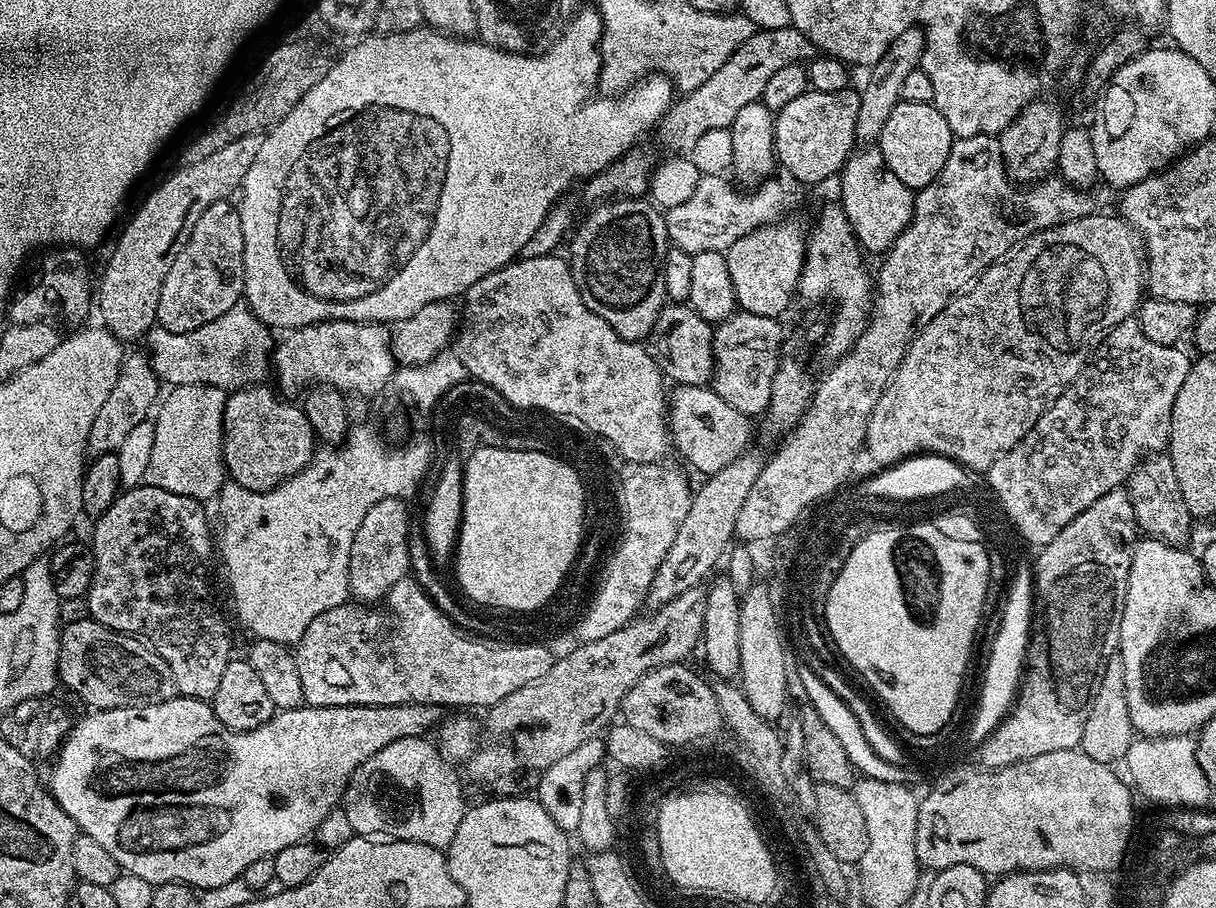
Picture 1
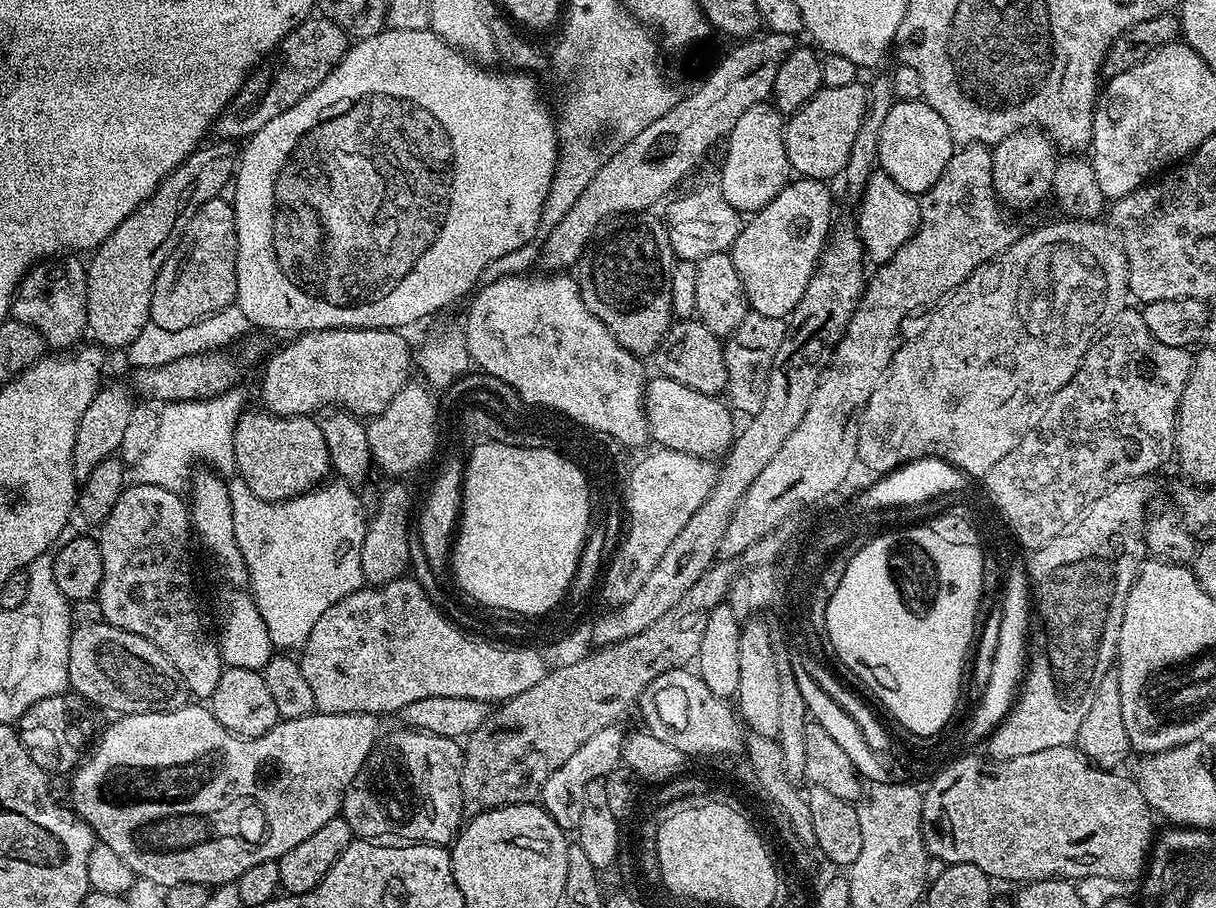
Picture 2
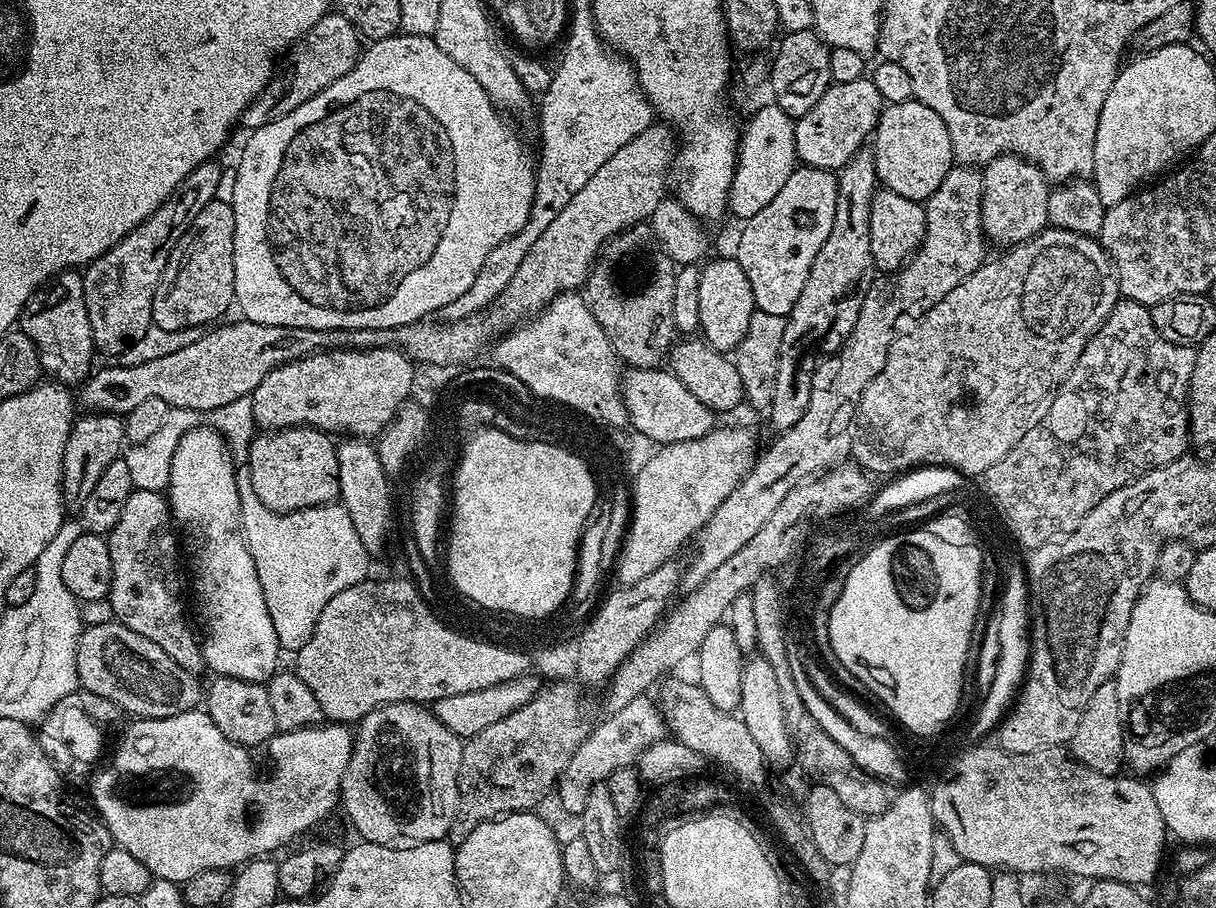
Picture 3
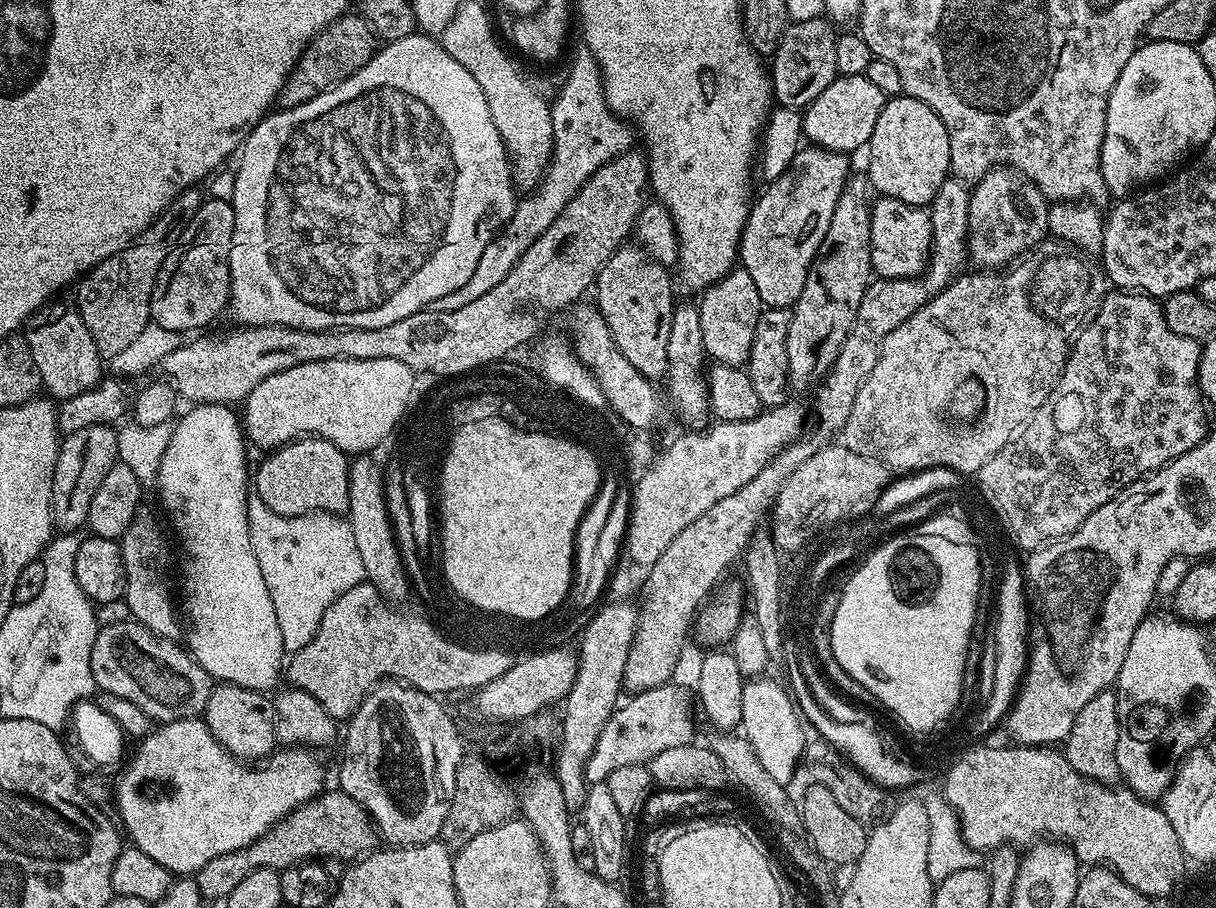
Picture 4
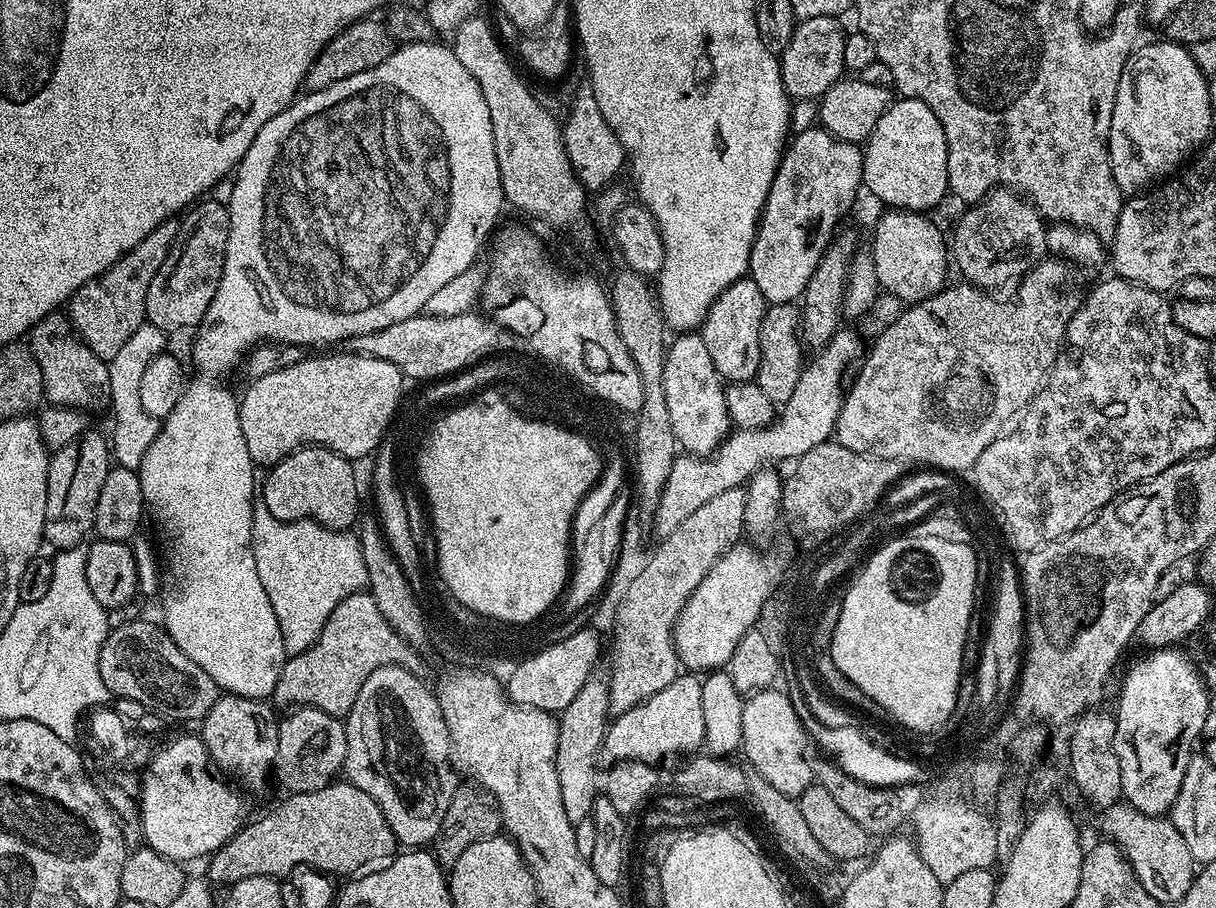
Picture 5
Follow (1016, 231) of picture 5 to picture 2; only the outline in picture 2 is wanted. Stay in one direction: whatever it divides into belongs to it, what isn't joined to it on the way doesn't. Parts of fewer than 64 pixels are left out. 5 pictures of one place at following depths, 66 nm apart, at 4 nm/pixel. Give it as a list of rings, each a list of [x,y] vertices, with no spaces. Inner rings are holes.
[[[1024,128],[1021,132],[1002,138],[992,148],[992,181],[994,190],[1005,209],[1032,208],[1046,201],[1052,194],[1054,170],[1058,159],[1058,149],[1043,131]]]

